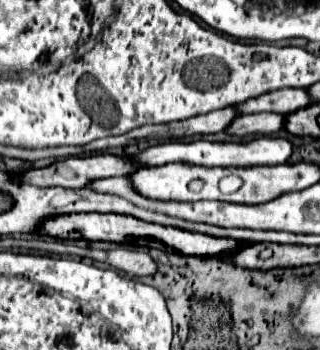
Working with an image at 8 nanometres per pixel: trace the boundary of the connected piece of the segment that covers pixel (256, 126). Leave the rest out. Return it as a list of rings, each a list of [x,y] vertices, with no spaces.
[[[243,114],[227,128],[229,134],[235,136],[251,136],[251,134],[275,134],[285,126],[283,114]]]

